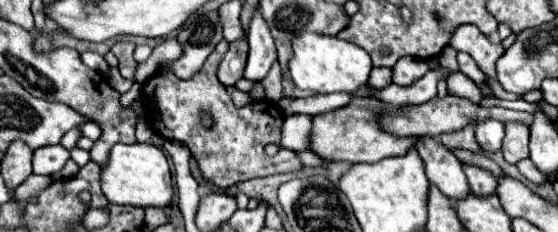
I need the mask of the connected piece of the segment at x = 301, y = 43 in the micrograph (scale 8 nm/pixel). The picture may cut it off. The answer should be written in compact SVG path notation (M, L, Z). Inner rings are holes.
M303 33L291 39L293 55L289 59L289 73L293 83L299 89L311 89L321 95L325 93L355 93L367 83L367 77L373 69L367 51L359 49L355 43L343 41L333 35L321 33Z

